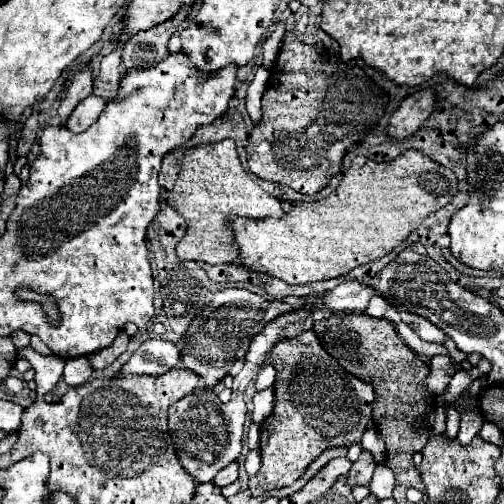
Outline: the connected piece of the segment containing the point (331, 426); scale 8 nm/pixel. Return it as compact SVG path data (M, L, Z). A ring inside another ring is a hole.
M313 330L297 338L279 340L269 354L269 364L277 370L273 384L275 408L261 422L261 470L249 478L248 484L254 497L291 486L327 448L359 444L373 420L371 404L375 400L375 390L371 384L347 376L335 358L323 350Z

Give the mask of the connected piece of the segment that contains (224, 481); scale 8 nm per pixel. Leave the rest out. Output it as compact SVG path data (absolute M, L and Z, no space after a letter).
M237 462L235 464L229 464L227 468L223 468L217 476L215 476L215 484L219 486L219 488L223 488L223 486L229 486L229 484L233 484L235 480L237 480Z

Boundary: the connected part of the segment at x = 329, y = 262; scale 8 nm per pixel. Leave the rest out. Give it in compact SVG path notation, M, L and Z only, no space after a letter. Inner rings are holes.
M407 150L391 162L373 162L369 158L357 156L339 188L313 204L293 204L293 210L283 218L267 220L237 220L235 240L241 248L239 262L255 272L281 278L287 284L309 284L317 280L329 280L349 274L361 264L375 262L395 250L407 236L419 228L419 224L433 212L447 206L459 192L459 182L453 170L433 162L419 150Z

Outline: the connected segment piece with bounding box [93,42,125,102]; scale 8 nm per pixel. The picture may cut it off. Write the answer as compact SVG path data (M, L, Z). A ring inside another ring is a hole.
M123 42L117 44L117 48L107 54L101 60L99 66L99 74L93 82L93 94L101 96L105 102L111 102L113 96L117 96L119 90L119 82L121 82L121 50L123 50Z

